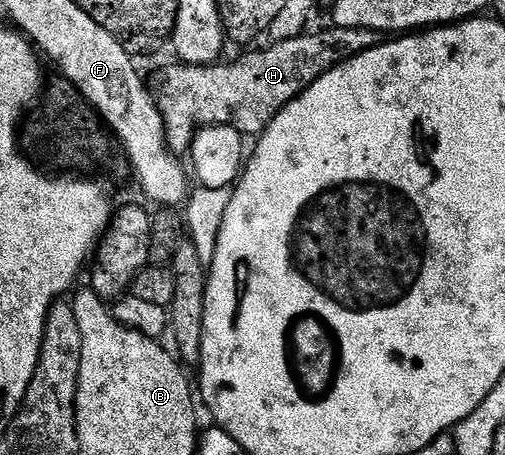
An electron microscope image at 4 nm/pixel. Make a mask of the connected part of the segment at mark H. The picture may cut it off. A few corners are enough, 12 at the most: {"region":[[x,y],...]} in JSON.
{"region":[[328,25],[233,63],[175,65],[158,106],[173,153],[198,129],[259,137],[379,31]]}

